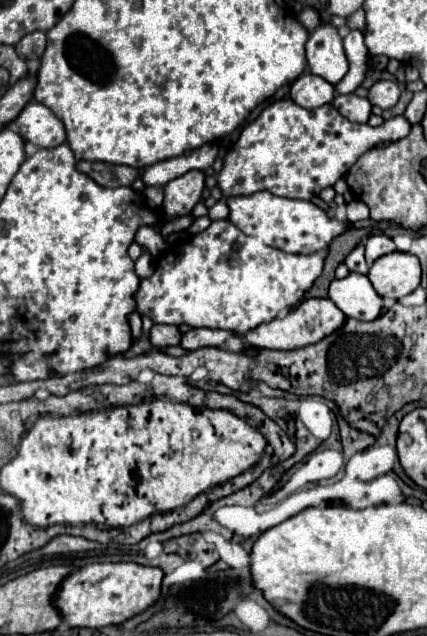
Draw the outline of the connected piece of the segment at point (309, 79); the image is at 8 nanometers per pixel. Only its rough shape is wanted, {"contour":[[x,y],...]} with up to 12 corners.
{"contour":[[313,73],[291,85],[291,99],[305,109],[331,103],[335,87]]}

